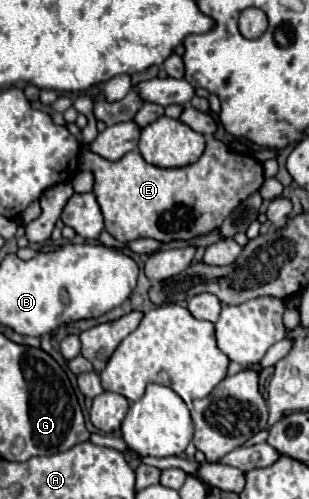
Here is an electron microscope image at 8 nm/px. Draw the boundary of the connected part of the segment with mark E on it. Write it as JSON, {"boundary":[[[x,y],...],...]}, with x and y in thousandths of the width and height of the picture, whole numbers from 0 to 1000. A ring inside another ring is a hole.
{"boundary":[[[676,275],[650,319],[573,339],[482,331],[450,303],[417,303],[379,323],[346,323],[294,303],[262,303],[256,331],[307,355],[301,387],[340,435],[340,459],[385,483],[495,475],[528,487],[618,483],[702,459],[722,439],[851,371],[851,335],[799,307],[761,307],[728,287]]]}

